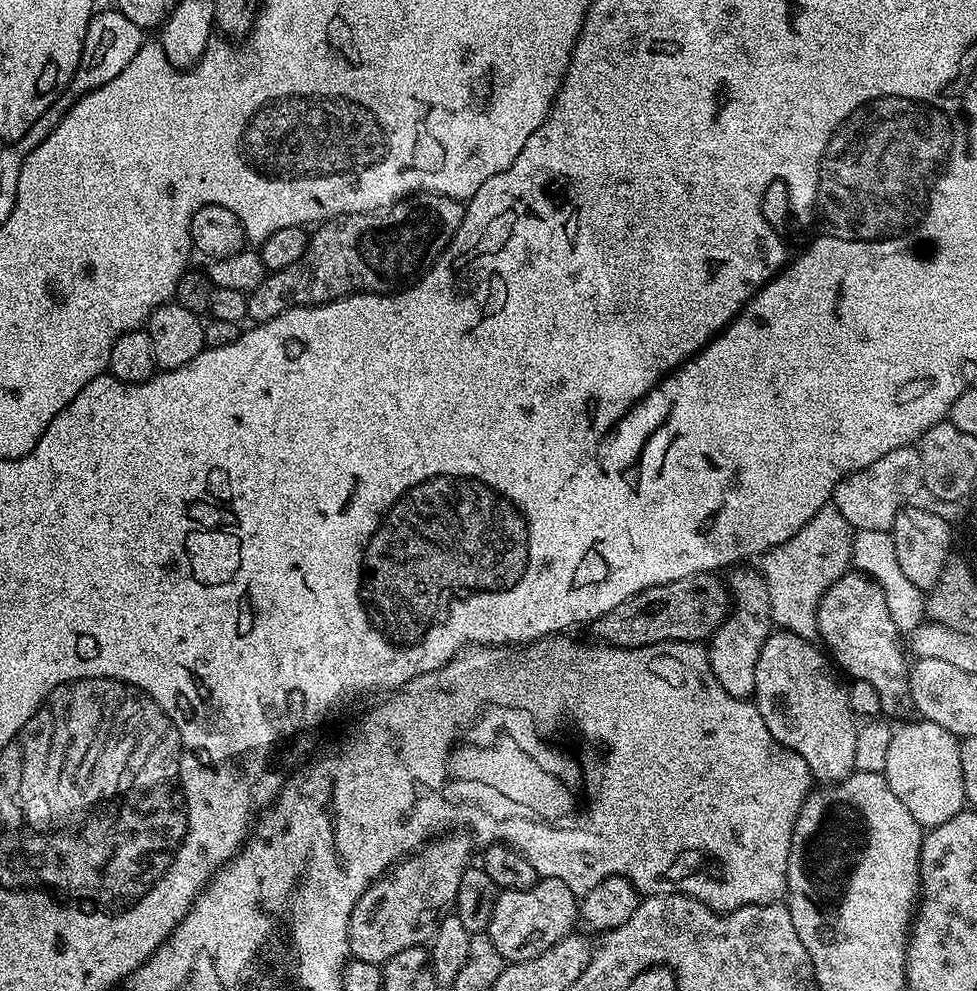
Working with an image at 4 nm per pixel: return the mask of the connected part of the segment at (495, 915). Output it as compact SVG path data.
M544 878L532 888L522 890L509 888L501 891L496 897L496 905L492 910L492 917L486 931L488 937L494 942L494 946L498 946L498 954L502 954L505 961L529 960L542 954L542 950L550 950L550 946L554 946L561 938L569 935L573 931L572 923L577 923L577 920L578 897L576 893L570 890L570 886L566 886L566 882Z

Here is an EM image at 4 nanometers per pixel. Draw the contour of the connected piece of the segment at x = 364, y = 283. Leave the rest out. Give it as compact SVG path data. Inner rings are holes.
M414 192L378 212L351 212L332 216L309 235L308 249L302 254L302 258L298 258L298 262L277 272L268 272L264 281L248 293L247 319L256 324L264 324L291 308L329 304L331 300L350 296L354 292L391 294L411 285L444 253L444 247L452 241L458 226L464 221L464 210L465 205L454 197L443 196L438 192Z

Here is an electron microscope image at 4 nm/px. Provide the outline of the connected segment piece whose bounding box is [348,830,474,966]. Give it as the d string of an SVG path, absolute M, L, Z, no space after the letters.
M467 831L449 832L452 833L445 840L433 839L405 856L403 860L397 860L365 890L362 898L358 898L348 919L348 950L355 959L382 966L399 951L431 941L436 925L456 903L458 882L462 882L462 874L470 867L471 860L468 859L472 856L472 844L474 845L473 837Z

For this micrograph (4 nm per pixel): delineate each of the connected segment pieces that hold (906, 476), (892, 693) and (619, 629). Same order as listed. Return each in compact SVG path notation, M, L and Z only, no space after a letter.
M915 447L890 450L890 454L882 454L878 462L870 462L870 466L842 478L842 482L838 482L836 489L832 491L831 503L856 532L891 532L894 520L898 518L902 509L909 507L911 500L908 499L916 491L921 491L923 482L922 458Z
M849 570L828 587L818 606L816 631L819 639L824 639L827 655L841 673L849 672L852 680L870 682L870 686L878 690L878 698L882 702L880 711L885 717L888 715L895 722L900 722L913 715L911 690L908 689L910 664L904 661L906 652L902 647L902 636L896 630L894 618L890 618L886 594L882 594L869 576Z
M699 572L690 578L682 578L678 582L666 582L658 586L652 586L646 590L642 590L638 594L634 594L630 598L626 598L626 602L618 602L618 606L614 606L614 610L610 610L604 616L599 616L592 621L590 631L593 632L597 641L612 645L613 648L641 648L642 646L650 646L651 644L695 644L697 642L707 641L722 626L722 622L728 617L730 611L730 593L728 585L717 573Z

